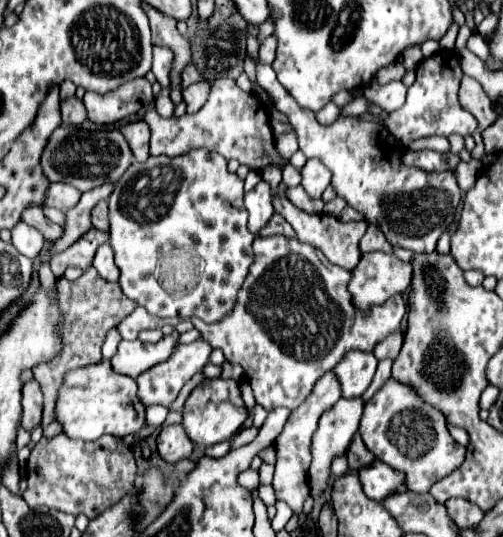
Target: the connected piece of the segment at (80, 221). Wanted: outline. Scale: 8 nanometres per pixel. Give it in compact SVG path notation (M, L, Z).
M112 185L96 187L92 191L82 193L82 199L78 201L78 205L66 213L64 235L56 243L50 243L50 253L60 253L60 251L68 249L72 243L76 243L76 239L80 239L80 235L88 233L92 229L92 223L90 223L92 207L96 207L96 203L100 203L100 199L108 199L110 193L112 193Z

